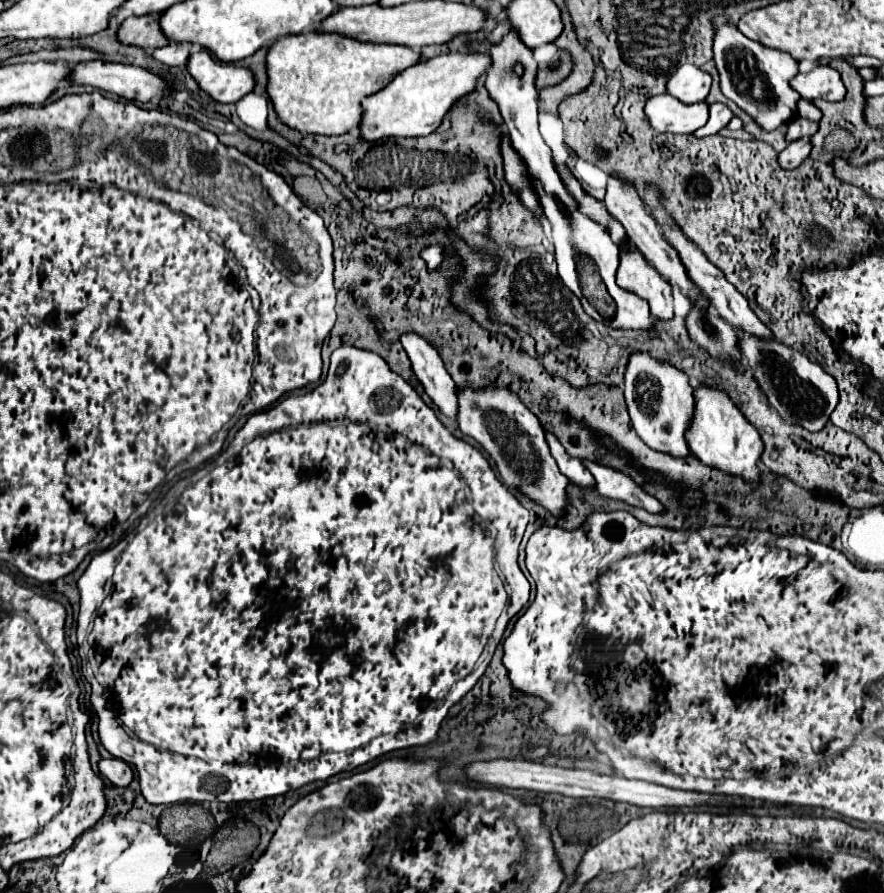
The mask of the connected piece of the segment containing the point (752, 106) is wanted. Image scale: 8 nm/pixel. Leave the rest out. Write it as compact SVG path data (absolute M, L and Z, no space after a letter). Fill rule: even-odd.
M717 18L713 54L721 78L721 92L729 100L733 100L743 112L747 112L763 130L771 132L795 118L797 102L801 100L801 96L795 90L791 90L789 80L799 70L797 62L787 52L779 52L757 44L755 40L745 38L737 28L727 24L725 18Z

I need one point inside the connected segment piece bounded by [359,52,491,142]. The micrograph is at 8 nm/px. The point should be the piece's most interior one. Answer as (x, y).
(413, 104)

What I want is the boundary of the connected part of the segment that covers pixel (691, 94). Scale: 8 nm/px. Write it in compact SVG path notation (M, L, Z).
M683 64L669 76L665 88L667 94L683 104L703 102L711 88L711 76L693 64Z

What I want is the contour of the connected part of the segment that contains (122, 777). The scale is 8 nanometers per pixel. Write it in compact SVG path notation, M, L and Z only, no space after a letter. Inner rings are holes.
M111 758L111 760L101 760L99 762L99 770L101 774L111 780L115 786L129 786L133 780L133 770L127 762Z

